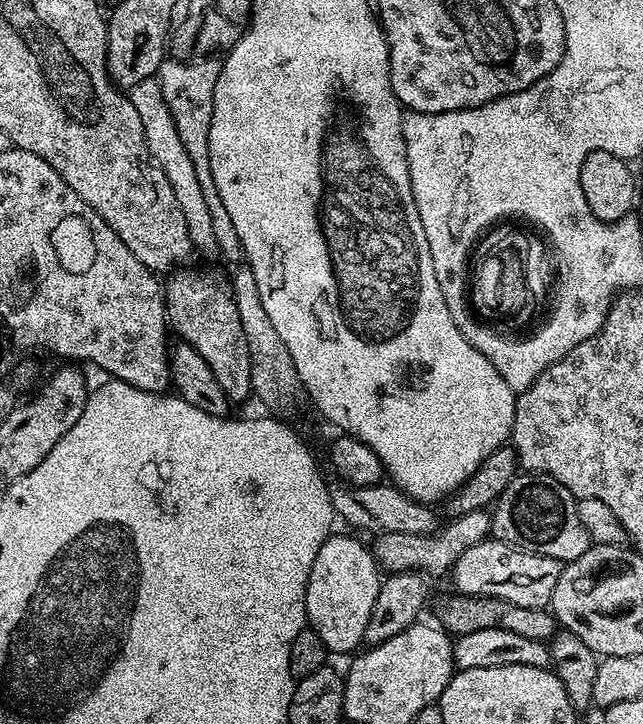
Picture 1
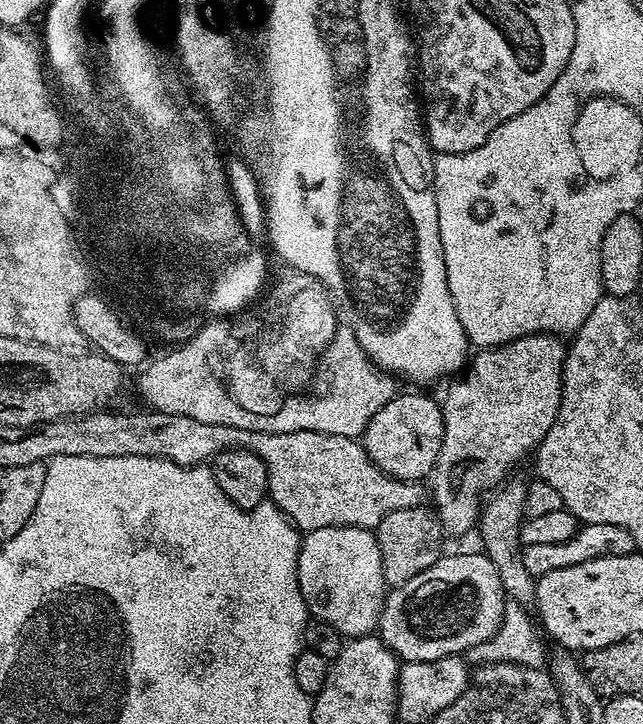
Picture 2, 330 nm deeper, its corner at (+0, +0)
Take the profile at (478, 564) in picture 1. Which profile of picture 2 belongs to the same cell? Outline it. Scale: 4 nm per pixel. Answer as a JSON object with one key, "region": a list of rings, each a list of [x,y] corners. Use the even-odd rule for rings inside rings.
{"region":[[[483,551],[460,552],[457,556],[441,555],[422,574],[414,574],[410,582],[395,585],[385,595],[380,611],[378,635],[401,661],[430,662],[443,656],[467,653],[474,646],[486,642],[496,633],[502,622],[506,597],[494,562]]]}

